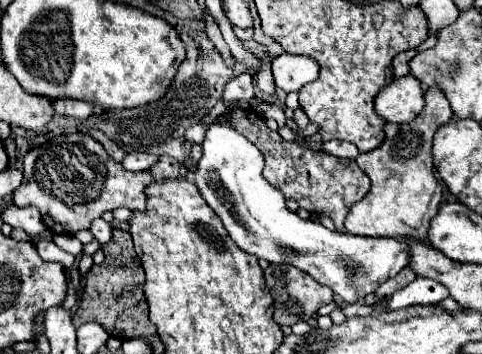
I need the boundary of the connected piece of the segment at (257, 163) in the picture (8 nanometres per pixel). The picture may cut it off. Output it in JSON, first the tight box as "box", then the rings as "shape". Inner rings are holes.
{"box":[195,75,409,303],"shape":[[[237,75],[229,79],[223,89],[221,101],[227,111],[221,115],[225,121],[215,121],[205,135],[203,153],[195,167],[195,185],[199,187],[207,205],[219,215],[229,237],[243,249],[269,263],[289,263],[309,273],[321,285],[327,285],[345,303],[355,303],[375,293],[381,283],[395,277],[409,259],[407,245],[401,239],[387,237],[361,237],[351,233],[329,231],[319,221],[301,219],[285,207],[285,197],[267,183],[261,175],[265,167],[263,153],[243,135],[231,127],[235,105],[255,97],[253,77]]]}

